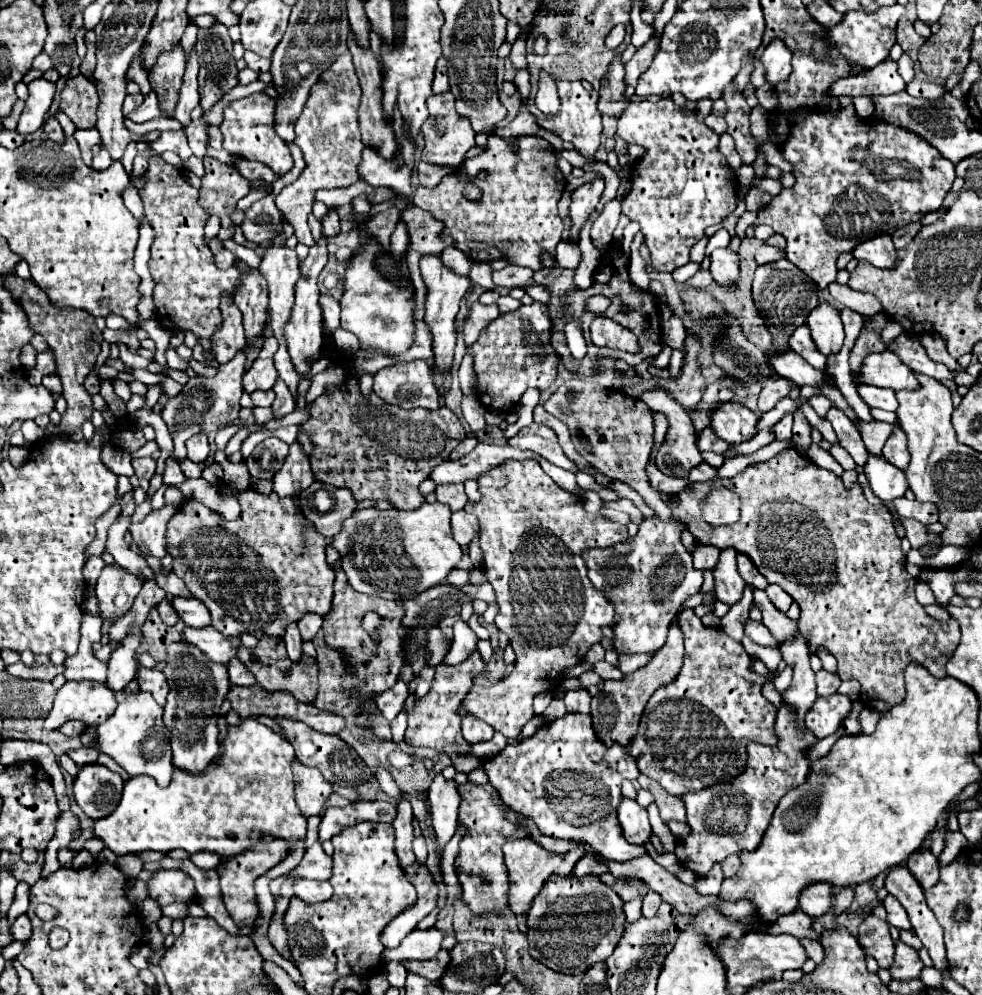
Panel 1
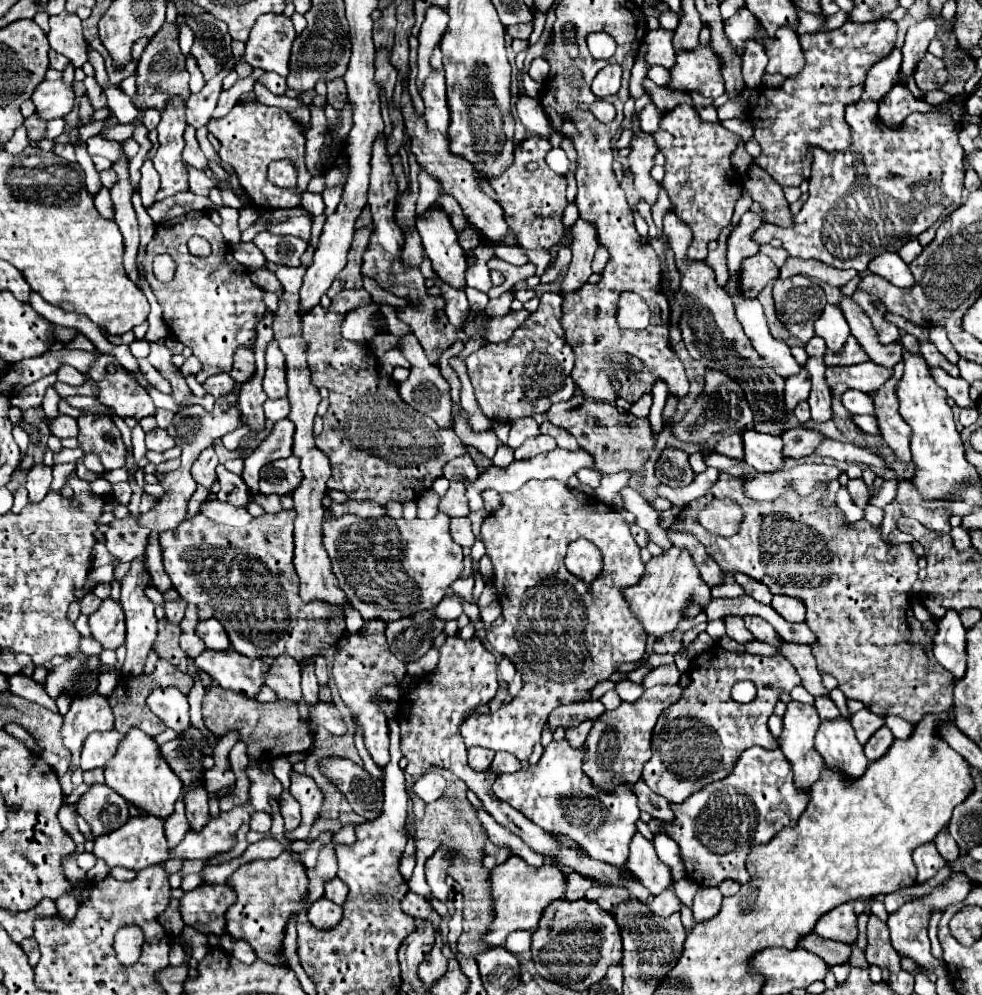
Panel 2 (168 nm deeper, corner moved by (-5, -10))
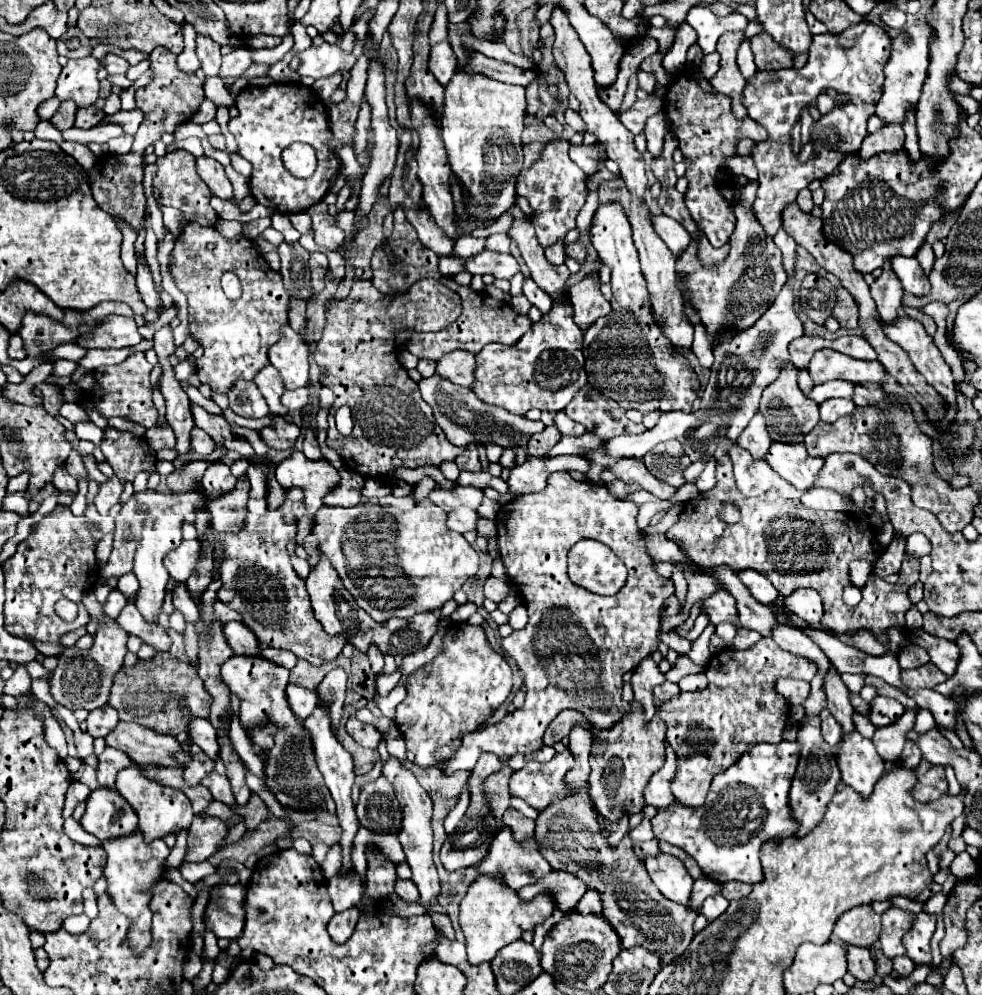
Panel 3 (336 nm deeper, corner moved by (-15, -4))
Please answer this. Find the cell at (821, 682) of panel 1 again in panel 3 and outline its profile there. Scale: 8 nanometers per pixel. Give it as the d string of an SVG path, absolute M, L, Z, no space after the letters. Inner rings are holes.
M829 716L827 720L823 720L823 738L831 746L835 746L839 742L839 738L841 738L841 726L839 726L839 722L833 716Z

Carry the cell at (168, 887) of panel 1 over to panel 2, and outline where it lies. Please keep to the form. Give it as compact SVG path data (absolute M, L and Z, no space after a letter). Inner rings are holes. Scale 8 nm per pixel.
M201 884L195 890L189 890L183 894L183 898L179 900L179 912L185 924L209 934L215 932L217 936L221 936L221 932L225 930L225 910L235 902L235 894L227 884Z

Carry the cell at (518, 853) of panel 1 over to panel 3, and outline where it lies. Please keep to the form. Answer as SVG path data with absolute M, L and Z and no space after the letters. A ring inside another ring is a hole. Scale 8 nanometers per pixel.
M477 876L469 886L465 898L461 900L459 912L459 926L465 934L465 944L469 952L471 964L491 962L495 954L521 938L523 932L531 932L539 922L549 918L555 912L555 902L549 894L539 894L531 902L523 902L511 888L501 884L501 878L491 876Z

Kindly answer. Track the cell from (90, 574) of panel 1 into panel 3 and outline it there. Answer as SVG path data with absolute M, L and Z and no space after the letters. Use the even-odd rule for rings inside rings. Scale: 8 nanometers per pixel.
M115 588L115 590L109 594L109 598L105 600L105 604L103 604L103 612L105 612L105 616L107 616L107 618L115 620L115 618L119 616L119 612L123 610L123 606L125 606L125 604L127 604L125 596Z

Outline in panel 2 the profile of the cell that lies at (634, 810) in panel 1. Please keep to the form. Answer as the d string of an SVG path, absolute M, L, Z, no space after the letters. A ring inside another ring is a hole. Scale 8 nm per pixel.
M635 832L631 840L631 854L627 860L627 868L633 876L641 880L641 884L651 892L651 896L661 894L671 882L669 868L657 858L651 840L647 840L641 832Z

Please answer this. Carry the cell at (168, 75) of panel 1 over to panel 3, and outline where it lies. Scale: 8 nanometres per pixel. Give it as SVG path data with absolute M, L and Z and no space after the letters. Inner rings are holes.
M177 150L167 154L165 158L159 158L155 164L157 164L157 174L153 178L153 196L157 204L179 208L189 222L197 222L199 226L213 226L217 222L217 214L209 206L211 190L207 190L205 182L197 176L195 156L191 156L185 150Z

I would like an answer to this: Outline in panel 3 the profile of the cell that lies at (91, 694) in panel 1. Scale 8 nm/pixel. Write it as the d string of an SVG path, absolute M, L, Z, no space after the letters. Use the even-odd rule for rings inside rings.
M107 704L103 708L97 708L97 710L89 712L89 716L87 716L87 732L93 738L105 738L115 728L117 722L119 722L117 710Z

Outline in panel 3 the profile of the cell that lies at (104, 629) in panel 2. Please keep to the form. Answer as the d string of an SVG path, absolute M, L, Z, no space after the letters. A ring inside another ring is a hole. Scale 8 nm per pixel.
M87 590L87 594L83 596L83 604L93 618L103 620L103 626L95 634L93 646L87 652L75 652L73 648L61 652L55 674L51 676L51 684L49 684L49 692L51 692L53 700L57 704L69 708L71 712L75 712L79 708L95 710L95 708L101 708L101 706L107 704L109 690L111 690L111 684L113 684L113 676L117 674L117 670L121 670L123 656L127 654L127 648L125 648L127 632L121 630L121 626L115 620L109 620L103 614L103 606L101 606L101 602L97 602L97 598L93 598L91 590ZM75 654L79 654L79 656L75 656ZM75 658L77 658L77 664L75 664ZM85 660L91 660L93 664L83 664Z

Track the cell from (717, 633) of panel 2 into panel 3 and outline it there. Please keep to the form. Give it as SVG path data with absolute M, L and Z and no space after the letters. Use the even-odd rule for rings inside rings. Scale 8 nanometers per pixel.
M721 622L721 624L715 628L715 632L717 632L719 638L725 640L727 646L731 646L731 644L733 644L733 638L735 638L735 634L737 634L737 626L731 624L731 622Z

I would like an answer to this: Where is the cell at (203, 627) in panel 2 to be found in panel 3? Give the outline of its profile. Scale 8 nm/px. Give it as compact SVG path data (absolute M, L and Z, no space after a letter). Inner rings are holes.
M229 622L229 624L225 624L223 632L235 654L255 656L261 652L259 640L255 638L255 634L251 634L251 630L247 630L247 626L243 626L239 622Z

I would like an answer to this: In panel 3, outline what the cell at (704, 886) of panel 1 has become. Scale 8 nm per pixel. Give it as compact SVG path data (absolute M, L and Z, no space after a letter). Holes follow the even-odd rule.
M715 894L713 898L707 898L707 902L701 908L701 914L707 920L715 920L717 916L721 916L727 910L727 906L729 906L729 900L725 900L721 894Z

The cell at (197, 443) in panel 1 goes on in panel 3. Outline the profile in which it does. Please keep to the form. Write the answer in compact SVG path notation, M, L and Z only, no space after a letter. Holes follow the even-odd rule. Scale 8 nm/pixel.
M213 462L213 464L205 470L203 480L201 480L201 486L203 486L203 490L211 496L211 500L215 500L215 498L219 498L221 494L233 490L233 488L235 488L235 482L237 482L237 478L231 474L229 466L225 466L225 464L221 464L221 462Z

